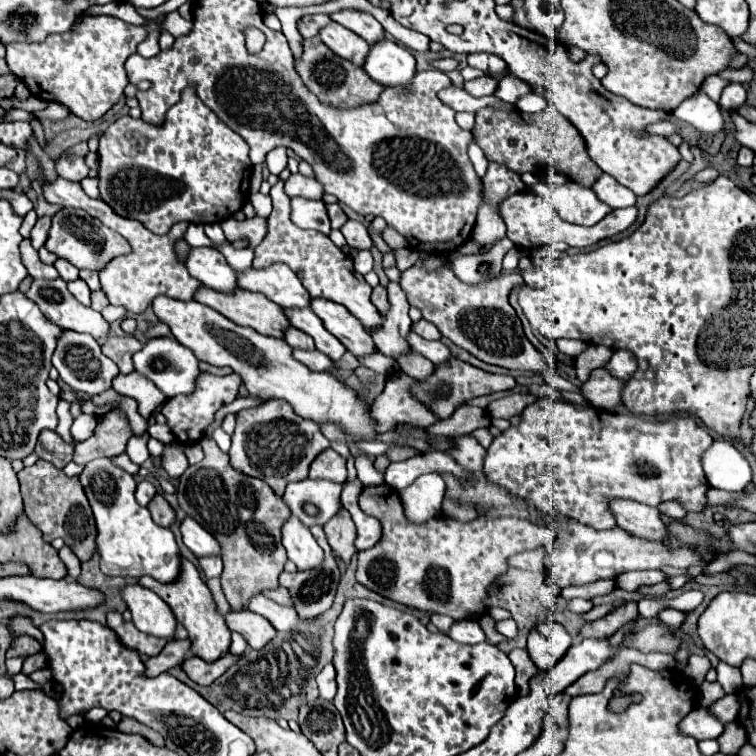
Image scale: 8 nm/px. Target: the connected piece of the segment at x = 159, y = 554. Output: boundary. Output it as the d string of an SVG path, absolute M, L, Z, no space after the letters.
M110 459L90 461L80 473L80 483L90 501L96 519L96 551L100 555L100 569L106 575L142 577L150 575L160 583L170 583L180 571L180 551L170 529L152 521L150 511L140 507L134 499L136 481L130 473L114 467Z

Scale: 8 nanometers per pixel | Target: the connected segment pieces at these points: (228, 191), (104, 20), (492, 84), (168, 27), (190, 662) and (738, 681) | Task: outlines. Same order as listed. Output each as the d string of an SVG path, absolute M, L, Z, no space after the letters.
M186 89L180 103L168 109L166 119L160 127L144 123L142 119L132 119L130 115L116 119L100 137L100 197L122 217L138 219L156 235L164 235L178 221L188 223L220 223L236 213L246 197L250 185L250 159L248 143L234 133L224 121L218 119L194 93Z
M86 15L76 33L50 35L40 45L6 45L6 63L10 71L26 83L32 95L46 101L58 101L74 115L94 121L120 101L124 87L128 85L124 61L128 55L136 53L138 43L148 37L150 23L150 19L144 19L142 25L130 25L112 15Z
M478 77L478 79L472 79L472 81L466 81L464 83L464 89L472 95L472 97L482 97L482 95L494 95L498 87L498 81L494 77Z
M174 11L174 13L166 13L166 15L164 15L164 19L160 21L160 29L168 31L174 39L178 39L178 37L190 33L190 29L192 29L192 21L182 19L182 17L178 15L178 11Z
M226 653L226 655L222 655L222 659L216 659L214 663L206 663L204 659L198 659L196 655L190 655L190 659L186 659L182 663L182 667L190 675L190 679L196 681L198 685L210 685L214 679L218 679L238 659L240 659L238 655Z
M720 661L716 671L718 671L718 683L724 687L726 693L736 693L736 691L740 691L744 687L740 671L736 667L730 667L730 665Z

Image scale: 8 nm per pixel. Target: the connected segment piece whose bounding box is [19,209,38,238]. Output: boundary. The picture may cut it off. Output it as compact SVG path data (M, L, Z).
M32 209L25 215L22 225L19 229L20 234L24 238L30 237L30 232L31 232L32 228L34 227L37 219L38 219L38 216L37 216L36 212L34 211L34 209Z

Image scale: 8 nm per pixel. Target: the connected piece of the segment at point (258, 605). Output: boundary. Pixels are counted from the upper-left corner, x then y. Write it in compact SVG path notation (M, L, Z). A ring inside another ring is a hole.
M256 595L254 599L250 599L246 609L264 615L274 627L278 627L278 631L286 631L286 633L294 631L294 627L298 627L300 623L298 613L292 607L278 605L272 599L266 599L264 595Z

